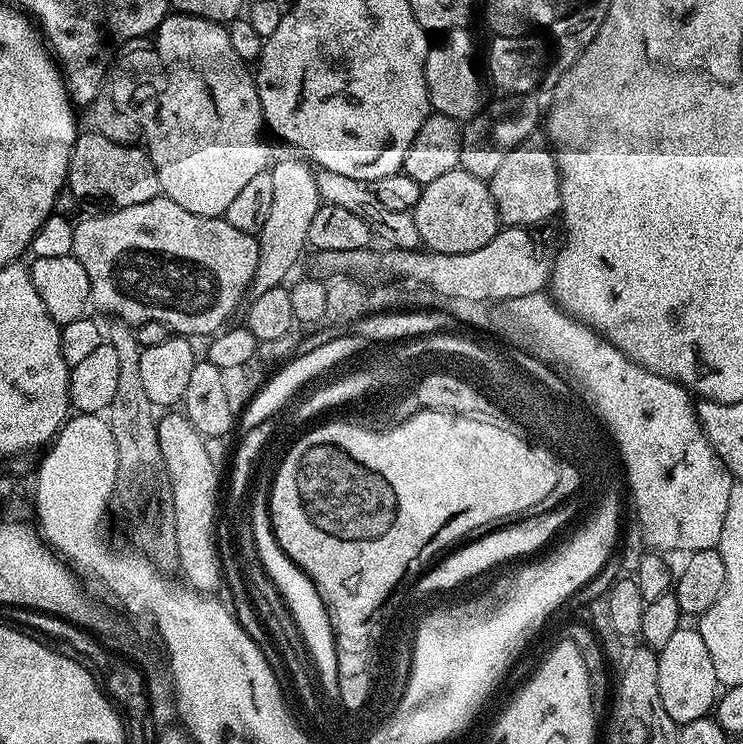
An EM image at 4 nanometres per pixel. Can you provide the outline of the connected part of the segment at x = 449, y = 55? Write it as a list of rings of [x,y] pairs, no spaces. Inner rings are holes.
[[[453,28],[452,31],[443,33],[439,37],[440,40],[431,45],[428,49],[428,57],[426,58],[426,66],[424,67],[424,77],[426,78],[426,86],[428,87],[428,97],[432,103],[431,111],[441,116],[449,116],[458,122],[467,122],[485,107],[484,100],[484,84],[486,88],[486,80],[482,75],[482,64],[476,61],[476,40],[471,36],[468,28]]]

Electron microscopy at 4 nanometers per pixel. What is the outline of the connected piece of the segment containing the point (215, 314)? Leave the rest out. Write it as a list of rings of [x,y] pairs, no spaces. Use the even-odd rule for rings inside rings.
[[[162,194],[153,198],[150,202],[142,202],[138,206],[126,206],[119,208],[116,212],[106,212],[103,214],[89,215],[89,220],[77,223],[74,227],[74,242],[72,243],[72,255],[86,270],[86,278],[90,278],[90,290],[92,291],[91,303],[101,308],[101,313],[107,314],[118,320],[123,320],[129,326],[139,326],[146,322],[158,322],[164,324],[169,330],[176,334],[183,334],[188,338],[196,336],[211,337],[221,331],[224,324],[231,316],[232,311],[240,304],[240,299],[249,295],[252,287],[254,270],[258,266],[258,240],[255,235],[234,230],[230,222],[218,216],[199,216],[190,214],[190,210],[182,210],[174,202],[170,202]]]

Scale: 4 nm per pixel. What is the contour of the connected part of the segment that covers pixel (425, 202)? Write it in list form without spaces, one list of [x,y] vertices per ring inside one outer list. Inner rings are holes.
[[[462,167],[423,185],[418,206],[411,213],[418,226],[421,245],[427,251],[442,254],[470,254],[470,250],[482,250],[502,228],[487,183]]]

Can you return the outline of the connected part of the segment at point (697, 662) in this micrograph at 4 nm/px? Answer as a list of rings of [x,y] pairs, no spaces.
[[[681,626],[674,630],[666,646],[658,650],[658,694],[662,694],[662,706],[666,706],[666,714],[670,714],[677,726],[707,716],[715,709],[721,688],[702,634],[692,626]]]

